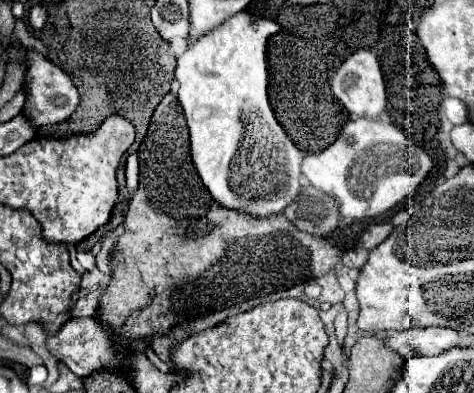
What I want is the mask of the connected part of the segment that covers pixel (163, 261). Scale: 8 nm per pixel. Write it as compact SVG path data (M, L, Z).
M168 92L162 102L158 104L152 120L150 120L150 126L148 126L148 132L144 136L144 142L140 144L138 148L138 158L140 158L140 186L134 194L134 198L130 200L128 204L128 212L126 212L126 220L124 220L124 234L118 238L118 244L114 250L114 272L112 272L112 282L106 290L106 294L100 298L100 310L102 310L102 316L100 320L104 324L108 324L112 328L112 332L116 334L116 340L122 344L128 344L128 346L140 346L144 342L148 342L154 334L160 334L164 330L170 330L172 326L176 326L178 322L182 320L190 320L190 318L196 318L200 314L208 314L210 310L216 310L216 308L224 308L224 306L232 306L234 302L244 302L248 298L256 298L256 296L266 296L266 294L272 294L272 292L278 292L278 290L284 290L284 288L290 288L290 286L296 286L296 284L304 284L312 278L318 278L318 276L324 276L328 274L328 270L332 270L338 260L340 260L340 250L334 248L332 244L328 244L324 238L320 236L312 236L308 232L302 232L298 230L282 212L280 214L270 214L268 218L256 218L252 214L244 214L240 210L228 210L224 206L220 206L214 198L210 198L210 194L206 190L202 190L202 180L198 176L198 172L194 170L194 164L192 164L192 158L188 156L190 150L188 150L188 126L184 122L184 112L180 110L180 102L176 98L174 92Z

